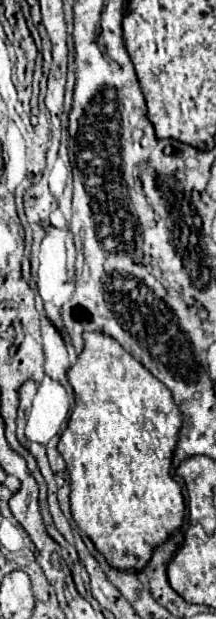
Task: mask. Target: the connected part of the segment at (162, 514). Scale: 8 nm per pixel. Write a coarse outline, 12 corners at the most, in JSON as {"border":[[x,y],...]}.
{"border":[[84,332],[58,450],[72,518],[138,572],[184,522],[182,414]]}

